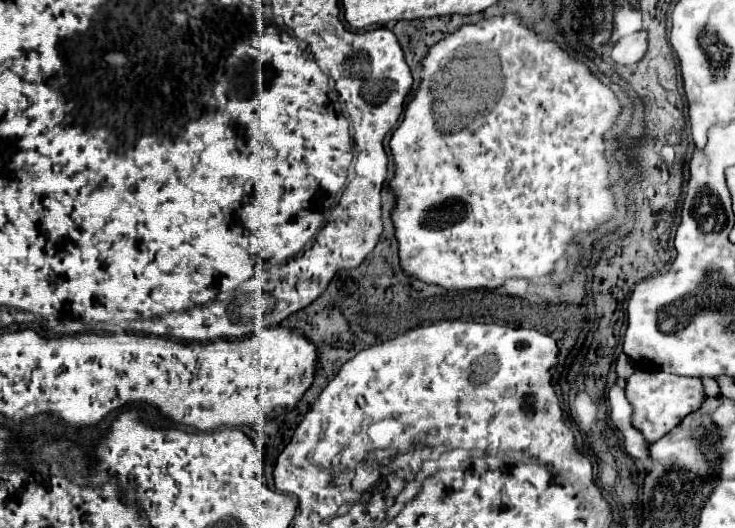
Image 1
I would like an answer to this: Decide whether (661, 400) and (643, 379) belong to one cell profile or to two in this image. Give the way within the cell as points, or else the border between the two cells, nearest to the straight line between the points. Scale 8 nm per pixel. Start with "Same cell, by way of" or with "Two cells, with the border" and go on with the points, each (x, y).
Same cell, by way of (650, 398)

